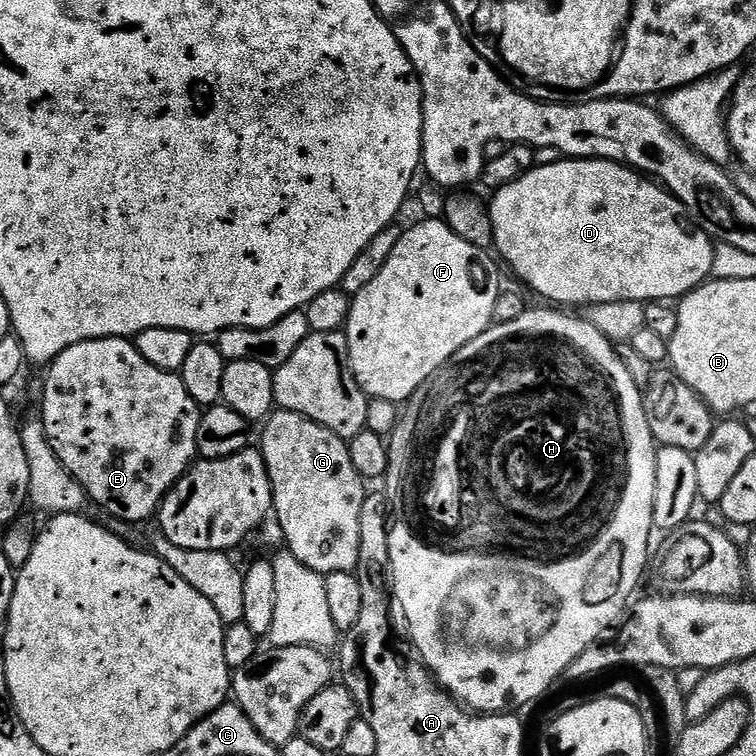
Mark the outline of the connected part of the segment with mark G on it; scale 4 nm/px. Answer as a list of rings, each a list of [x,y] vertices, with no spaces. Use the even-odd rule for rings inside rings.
[[[276,410],[263,421],[264,433],[260,436],[258,447],[264,456],[266,470],[272,483],[272,511],[274,520],[280,523],[287,551],[310,566],[310,570],[326,577],[335,572],[355,573],[362,559],[360,546],[360,519],[362,502],[366,495],[366,481],[358,474],[351,461],[351,450],[338,434],[326,430],[318,422],[302,414]]]

